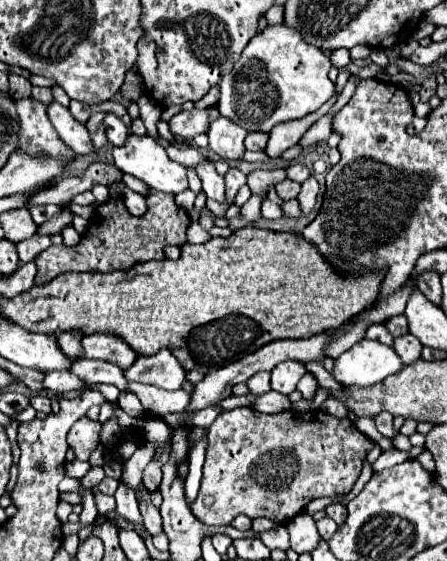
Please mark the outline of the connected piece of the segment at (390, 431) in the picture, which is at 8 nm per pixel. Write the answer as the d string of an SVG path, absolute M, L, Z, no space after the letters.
M379 413L377 417L375 417L375 425L377 425L377 429L387 437L387 439L393 439L393 437L397 437L399 433L393 429L393 417L391 417L391 413Z

